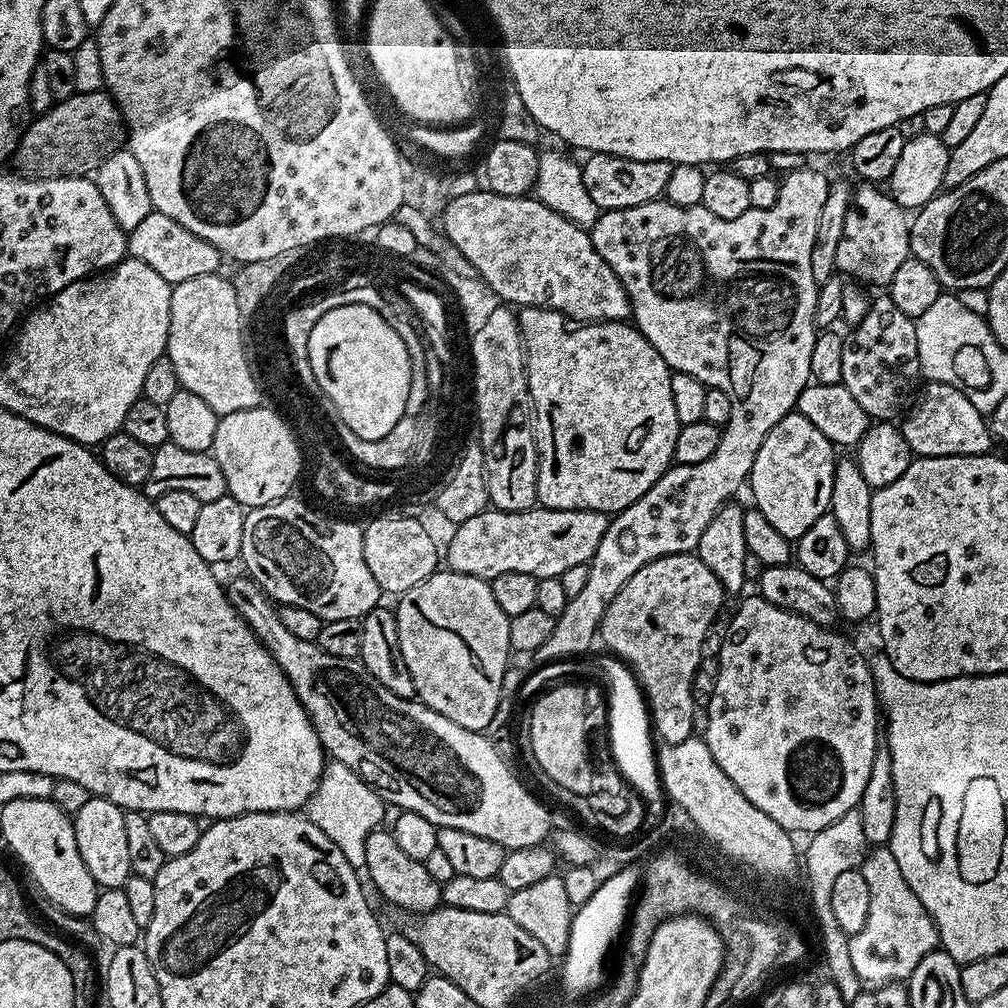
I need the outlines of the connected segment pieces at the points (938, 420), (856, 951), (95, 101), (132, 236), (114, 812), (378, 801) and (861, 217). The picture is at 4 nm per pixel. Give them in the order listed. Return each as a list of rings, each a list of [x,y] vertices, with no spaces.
[[[927,381],[925,385],[917,391],[910,414],[900,424],[912,452],[919,457],[987,455],[993,449],[994,438],[985,415],[949,383]]]
[[[873,847],[859,870],[870,889],[870,912],[866,914],[866,926],[850,937],[854,974],[864,986],[907,981],[914,966],[918,966],[926,954],[937,951],[936,924],[926,906],[918,902],[918,894],[914,894],[906,878],[902,878],[902,870],[898,870],[898,858],[894,858],[891,847]]]
[[[107,91],[77,92],[69,100],[53,103],[49,112],[41,112],[25,127],[24,135],[20,137],[20,144],[16,147],[14,161],[21,173],[31,174],[36,178],[49,176],[88,176],[95,173],[97,166],[117,151],[125,139],[126,129],[124,120],[120,116],[120,107],[112,101]]]
[[[152,211],[134,226],[134,230],[127,233],[128,251],[127,255],[138,262],[146,262],[150,270],[155,270],[161,278],[173,286],[182,282],[190,282],[190,278],[202,278],[203,276],[214,276],[220,271],[222,259],[220,251],[206,238],[198,238],[198,234],[190,234],[186,226],[178,226],[174,218],[166,218],[166,214]]]
[[[89,795],[88,801],[71,817],[74,826],[74,842],[78,842],[78,854],[90,870],[90,878],[101,888],[123,888],[132,876],[130,870],[130,845],[126,843],[125,809],[119,808],[101,796]]]
[[[335,762],[325,767],[324,777],[320,779],[315,794],[306,805],[308,819],[315,822],[318,830],[322,830],[326,838],[330,838],[334,846],[338,846],[338,850],[342,850],[346,862],[350,862],[350,866],[357,870],[364,868],[366,838],[381,827],[380,819],[383,818],[384,811],[386,805],[376,790],[347,766]]]
[[[867,182],[859,186],[853,191],[843,227],[844,237],[835,254],[836,269],[845,277],[852,276],[866,284],[884,288],[892,283],[902,262],[910,258],[910,220],[907,211],[898,206],[889,193],[882,190],[881,193],[877,185]]]

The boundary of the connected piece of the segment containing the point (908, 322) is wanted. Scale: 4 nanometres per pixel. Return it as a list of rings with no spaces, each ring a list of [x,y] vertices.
[[[881,294],[857,322],[852,340],[850,336],[842,350],[840,383],[854,394],[858,406],[862,406],[873,421],[892,422],[900,412],[900,403],[917,391],[916,379],[921,376],[916,320],[902,314],[902,310],[894,306],[891,296]]]

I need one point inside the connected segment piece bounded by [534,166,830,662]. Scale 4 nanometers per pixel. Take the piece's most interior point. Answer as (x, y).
(731, 302)

